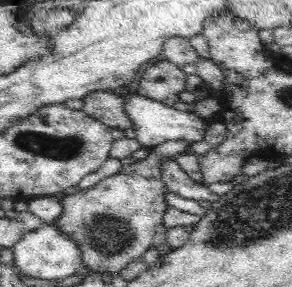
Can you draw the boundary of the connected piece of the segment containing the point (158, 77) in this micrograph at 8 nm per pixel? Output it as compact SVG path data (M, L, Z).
M163 58L146 69L140 80L138 95L173 106L180 100L180 92L184 92L186 81L187 74Z

